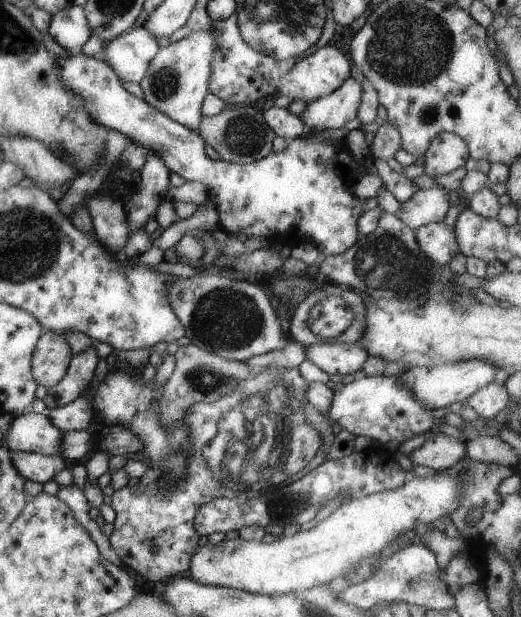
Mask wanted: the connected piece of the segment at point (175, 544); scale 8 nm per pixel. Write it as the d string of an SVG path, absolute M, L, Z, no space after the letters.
M265 366L262 371L257 374L254 378L249 378L244 382L241 382L231 393L222 396L221 399L209 403L202 400L193 404L191 407L186 409L184 413L184 418L188 423L189 431L188 436L192 441L190 446L190 462L188 465L188 477L184 482L180 482L173 492L168 491L168 484L166 480L161 477L158 480L150 483L145 491L141 495L136 495L133 493L133 488L127 486L122 487L118 491L114 491L112 494L111 506L115 510L116 520L114 522L114 530L111 534L109 541L111 547L115 550L115 553L122 559L125 566L131 567L137 574L144 576L147 580L149 587L156 588L158 584L164 584L165 581L169 581L173 576L185 575L189 569L191 558L193 554L198 550L199 546L197 542L199 541L200 535L197 533L194 519L197 515L197 510L201 506L205 505L208 501L215 498L239 498L244 495L251 495L252 493L263 493L266 490L272 489L273 487L281 486L283 483L290 484L296 479L299 479L302 475L315 469L318 465L321 465L328 457L328 453L333 443L335 432L337 428L325 415L319 413L308 401L306 393L309 387L309 382L303 379L299 374L299 368L282 368L274 366Z

